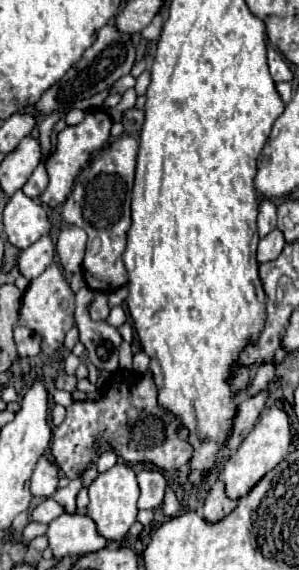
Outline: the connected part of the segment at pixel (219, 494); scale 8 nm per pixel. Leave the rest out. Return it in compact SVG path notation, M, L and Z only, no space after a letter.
M219 477L215 481L215 485L211 487L207 499L205 499L205 511L203 511L203 517L207 521L219 521L223 519L225 515L229 515L233 509L237 507L237 499L227 499L227 493L225 493L225 487L223 487L223 479Z

